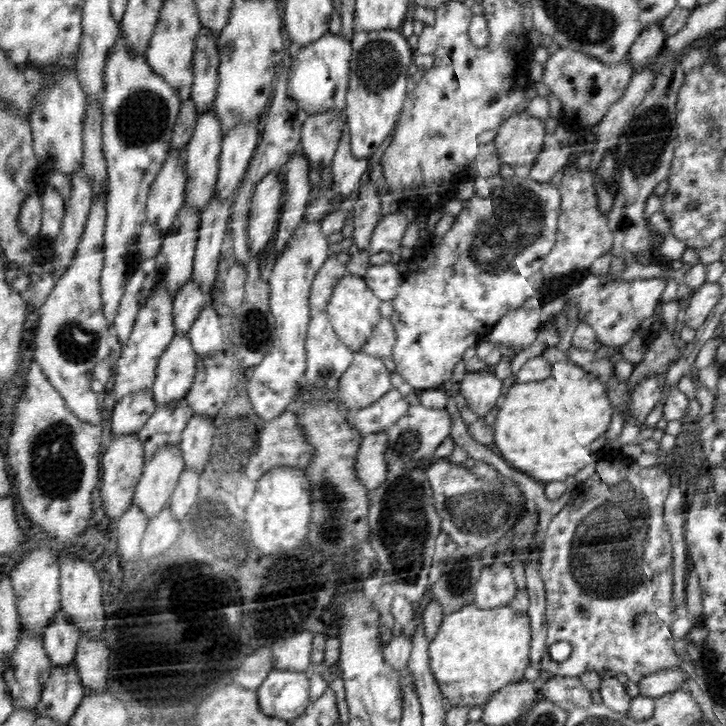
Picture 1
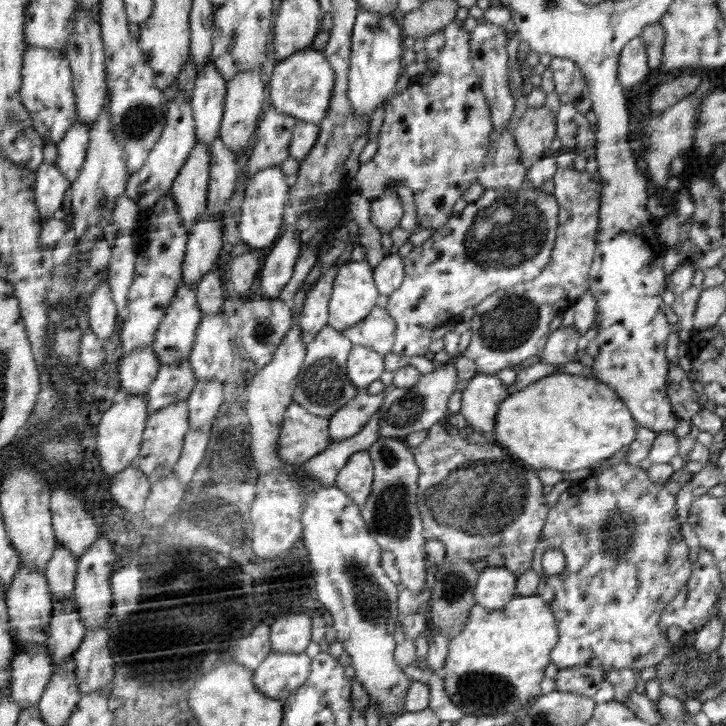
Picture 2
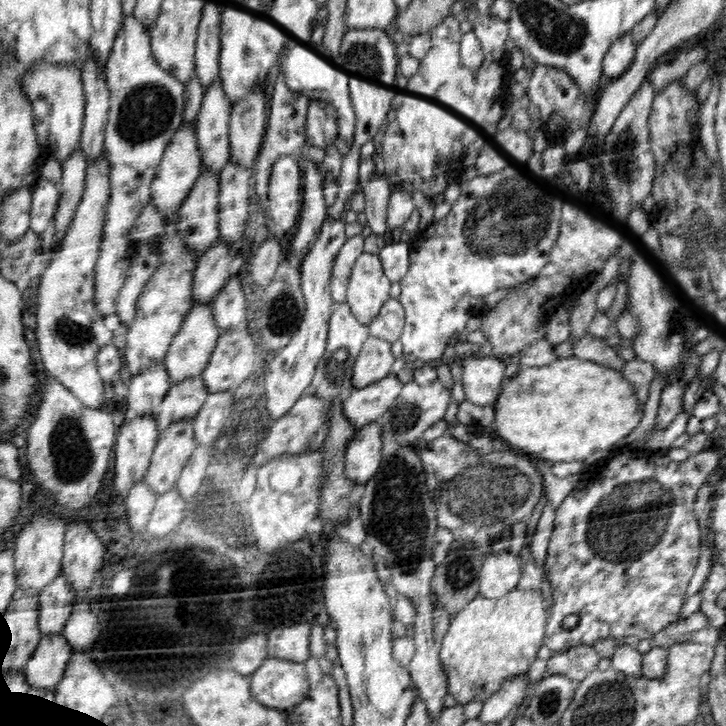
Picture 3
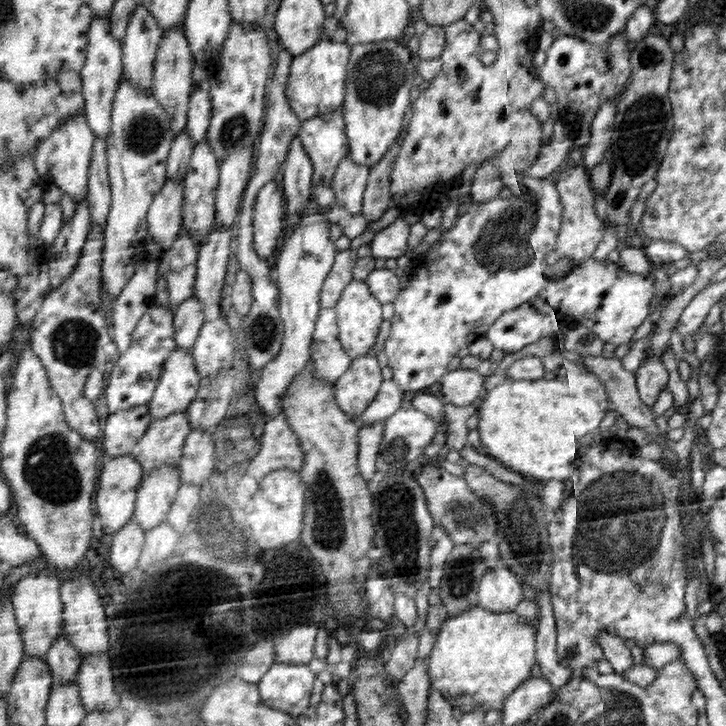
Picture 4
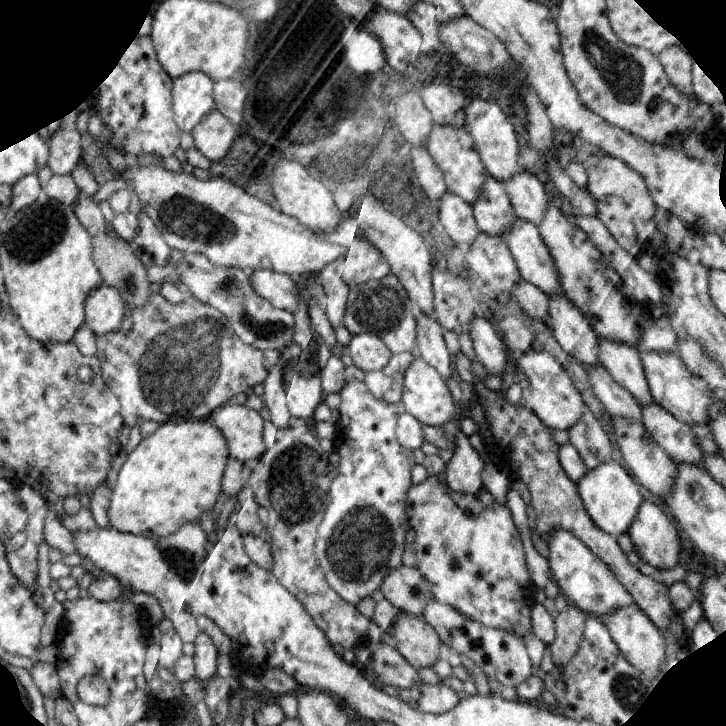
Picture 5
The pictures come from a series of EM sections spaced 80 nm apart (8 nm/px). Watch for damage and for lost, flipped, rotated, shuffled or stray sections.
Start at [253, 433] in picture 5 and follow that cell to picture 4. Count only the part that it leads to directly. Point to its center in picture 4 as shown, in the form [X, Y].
[462, 387]

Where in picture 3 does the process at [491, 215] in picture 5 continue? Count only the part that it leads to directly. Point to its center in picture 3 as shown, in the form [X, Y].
[186, 400]

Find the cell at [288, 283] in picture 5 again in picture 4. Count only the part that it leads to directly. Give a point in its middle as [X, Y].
[370, 436]

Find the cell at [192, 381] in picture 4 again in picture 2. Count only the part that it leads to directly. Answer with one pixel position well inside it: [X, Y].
[174, 342]

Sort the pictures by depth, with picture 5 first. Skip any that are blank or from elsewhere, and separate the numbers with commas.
5, 2, 3, 1, 4

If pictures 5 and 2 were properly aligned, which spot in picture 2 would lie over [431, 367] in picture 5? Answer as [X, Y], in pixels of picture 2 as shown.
[330, 307]

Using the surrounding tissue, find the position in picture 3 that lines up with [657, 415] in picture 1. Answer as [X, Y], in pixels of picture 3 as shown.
[687, 411]

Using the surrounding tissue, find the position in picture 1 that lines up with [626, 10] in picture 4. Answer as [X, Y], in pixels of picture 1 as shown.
[633, 20]

